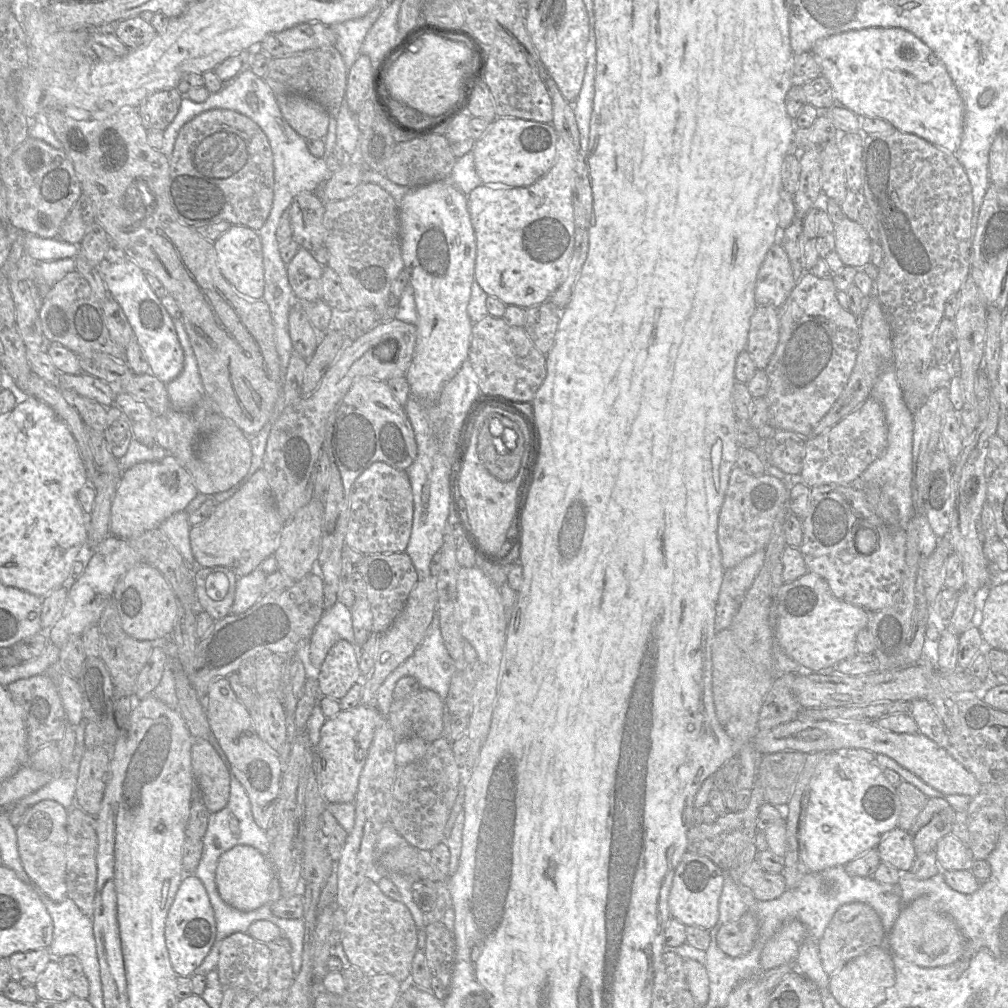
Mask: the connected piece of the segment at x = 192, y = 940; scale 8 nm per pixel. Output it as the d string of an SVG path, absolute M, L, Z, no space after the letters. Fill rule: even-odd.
M185 874L165 922L165 941L170 961L178 976L192 977L216 938L216 922L207 891L196 875Z

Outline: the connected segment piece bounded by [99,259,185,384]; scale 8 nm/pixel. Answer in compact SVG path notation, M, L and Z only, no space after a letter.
M132 260L99 265L109 296L121 306L149 364L150 373L165 384L177 378L184 367L184 351L173 319L150 287L146 273Z

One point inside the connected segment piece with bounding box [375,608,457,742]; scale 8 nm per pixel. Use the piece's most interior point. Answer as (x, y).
(431, 665)

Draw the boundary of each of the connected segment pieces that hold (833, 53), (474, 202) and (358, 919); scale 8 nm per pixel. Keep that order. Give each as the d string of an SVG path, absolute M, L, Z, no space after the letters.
M871 27L861 30L848 31L836 35L829 36L818 40L811 49L811 52L817 58L821 75L823 75L831 84L836 103L849 109L857 116L865 116L870 118L879 118L888 121L896 130L914 134L928 141L929 143L955 154L962 142L964 130L964 106L960 94L951 79L944 63L935 55L935 53L913 33L903 28L882 28Z
M557 134L555 162L549 169L549 171L540 179L535 181L533 184L527 187L516 187L507 189L504 188L492 189L486 186L485 184L481 184L476 188L474 188L467 195L467 208L475 232L475 241L476 241L474 279L488 296L496 297L505 305L515 305L526 309L548 301L551 295L563 282L574 246L574 234L575 234L575 224L573 215L574 194L575 194L576 181L580 179L580 165L581 165L580 146L575 146L566 135Z
M365 876L355 889L352 902L346 910L340 943L350 964L366 975L389 974L402 984L407 984L418 950L417 930L407 906L386 896L371 876Z

